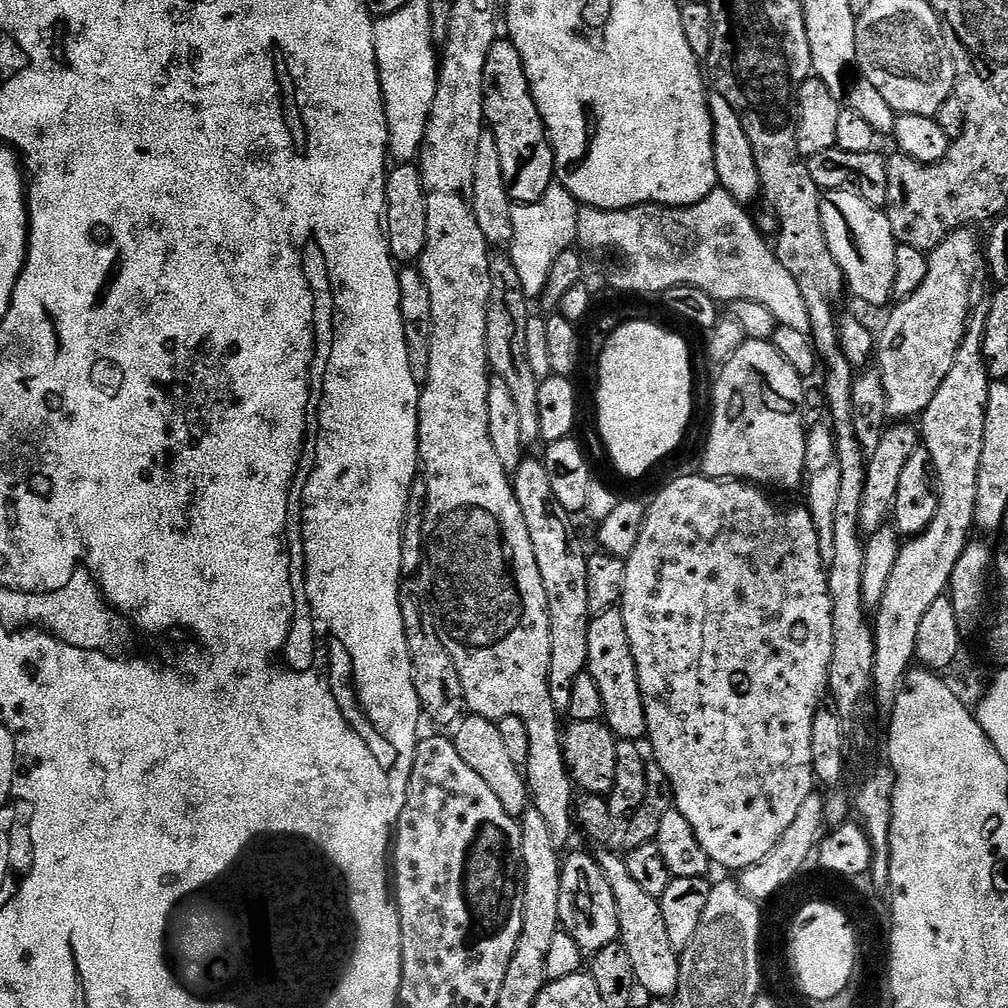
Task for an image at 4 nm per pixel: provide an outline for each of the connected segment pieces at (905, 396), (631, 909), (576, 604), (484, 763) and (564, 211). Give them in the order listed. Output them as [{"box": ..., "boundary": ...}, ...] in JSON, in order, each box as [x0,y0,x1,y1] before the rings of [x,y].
[{"box":[874,227,982,422],"boundary":[[[971,227],[959,228],[947,236],[937,248],[927,253],[928,269],[922,286],[910,294],[910,298],[899,301],[896,309],[888,316],[884,329],[878,332],[878,343],[875,345],[874,360],[878,362],[880,381],[886,394],[886,406],[889,417],[896,422],[908,422],[919,417],[930,406],[938,386],[950,374],[950,366],[954,364],[954,354],[958,354],[958,346],[964,337],[964,328],[973,311],[972,275],[982,268],[982,240],[975,236]]]},{"box":[594,850,680,998],"boundary":[[[596,850],[594,855],[600,864],[602,874],[606,874],[606,882],[610,882],[610,890],[614,890],[614,902],[618,906],[618,926],[620,927],[619,943],[624,944],[626,954],[630,954],[630,966],[634,966],[637,985],[643,991],[645,988],[650,994],[649,997],[652,998],[675,997],[676,987],[680,981],[680,958],[677,949],[672,947],[670,934],[666,934],[666,921],[662,919],[662,906],[659,899],[646,894],[646,890],[638,886],[637,880],[632,877],[626,866],[623,855],[617,855],[610,850]]]},{"box":[511,458,588,713],"boundary":[[[525,458],[511,477],[512,489],[518,506],[522,506],[522,518],[526,518],[526,530],[530,530],[530,542],[534,542],[534,558],[538,558],[538,570],[542,574],[542,586],[546,586],[546,602],[550,614],[550,698],[557,713],[567,713],[574,682],[585,675],[588,666],[588,595],[586,594],[586,566],[588,556],[578,541],[572,540],[570,513],[554,498],[550,478],[546,475],[543,459]]]},{"box":[454,714,530,818],"boundary":[[[468,714],[455,725],[454,731],[456,749],[458,754],[462,754],[466,766],[470,766],[470,770],[474,770],[474,774],[478,774],[478,778],[482,778],[482,782],[486,782],[490,790],[494,790],[506,814],[517,818],[523,816],[530,807],[528,781],[521,765],[511,761],[510,754],[503,745],[502,734],[498,734],[497,721],[486,716]]]},{"box":[510,182,581,298],"boundary":[[[554,182],[538,198],[538,202],[516,204],[512,209],[512,243],[510,255],[514,262],[514,270],[518,270],[518,278],[522,282],[522,290],[529,298],[539,297],[550,274],[550,266],[554,266],[554,258],[558,254],[569,251],[577,243],[578,214],[581,205],[558,182]]]}]

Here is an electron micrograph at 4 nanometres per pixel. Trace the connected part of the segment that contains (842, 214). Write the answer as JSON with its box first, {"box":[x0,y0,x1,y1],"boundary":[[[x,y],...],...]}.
{"box":[820,192,897,308],"boundary":[[[824,192],[820,198],[822,230],[834,254],[834,262],[844,275],[849,293],[852,292],[864,304],[880,308],[894,296],[896,287],[897,243],[888,221],[887,211],[875,208],[858,194],[849,192]]]}

